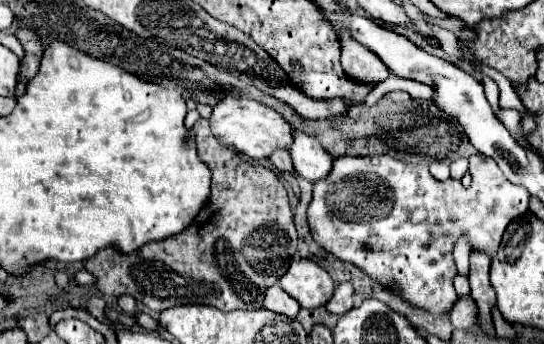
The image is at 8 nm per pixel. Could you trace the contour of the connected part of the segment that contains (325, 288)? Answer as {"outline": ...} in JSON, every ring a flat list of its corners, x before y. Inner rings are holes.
{"outline":[[308,259,294,261,286,275,280,279,280,285,304,309,316,309,326,305,336,289,326,269]]}

